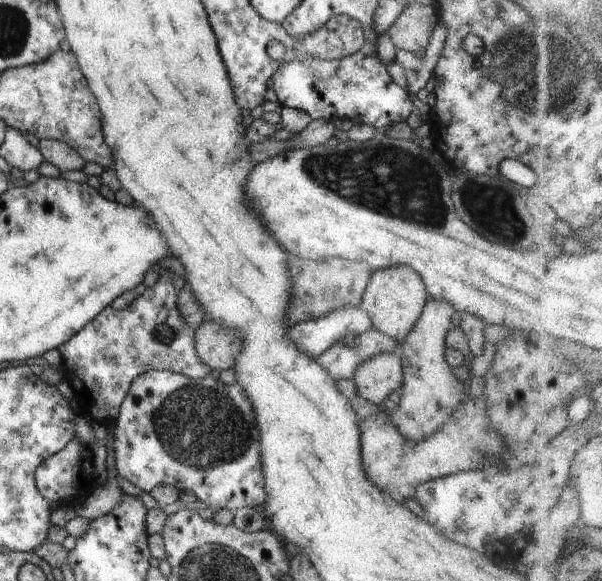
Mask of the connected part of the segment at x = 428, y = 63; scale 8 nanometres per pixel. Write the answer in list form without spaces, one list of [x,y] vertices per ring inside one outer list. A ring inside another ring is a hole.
[[[437,21],[433,28],[431,44],[422,58],[418,58],[418,56],[409,51],[397,50],[395,62],[402,68],[406,82],[404,90],[409,96],[416,95],[425,86],[428,79],[433,76],[432,72],[437,62],[438,53],[440,52],[440,44],[443,44],[444,40],[445,29]]]

